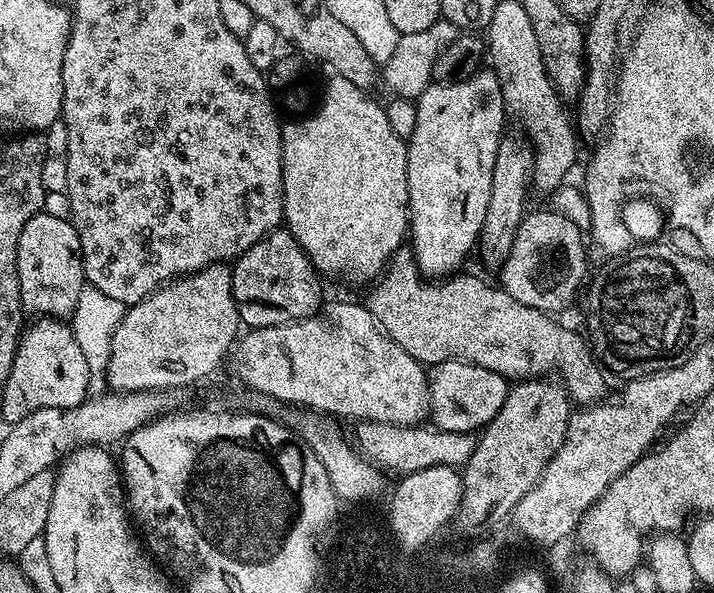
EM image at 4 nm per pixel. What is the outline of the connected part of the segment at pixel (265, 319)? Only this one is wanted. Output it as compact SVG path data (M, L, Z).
M281 226L267 232L245 252L235 257L232 269L232 297L240 310L240 319L249 329L269 328L290 324L293 320L307 320L322 307L321 277L295 238Z

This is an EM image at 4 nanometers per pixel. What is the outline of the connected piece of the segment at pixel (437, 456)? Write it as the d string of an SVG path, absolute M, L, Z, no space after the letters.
M364 422L359 425L356 440L359 451L365 460L373 462L381 469L407 474L430 466L447 466L459 469L468 463L470 454L476 449L478 440L471 432L444 432L435 426L401 426L399 424L373 424Z

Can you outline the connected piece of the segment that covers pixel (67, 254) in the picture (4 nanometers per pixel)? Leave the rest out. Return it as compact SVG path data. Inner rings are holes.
M41 210L22 226L16 251L16 273L20 287L20 306L25 313L33 312L36 318L68 318L76 311L82 290L86 286L84 279L84 255L78 230L71 219L55 216L49 210Z

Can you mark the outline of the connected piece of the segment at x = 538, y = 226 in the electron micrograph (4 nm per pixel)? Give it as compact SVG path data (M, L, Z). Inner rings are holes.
M545 210L545 212L529 211L521 220L514 242L510 246L510 252L504 265L498 269L500 276L499 283L506 294L522 306L530 306L539 312L551 313L552 308L564 308L576 296L576 291L580 288L580 283L584 280L584 275L588 272L589 249L584 249L586 236L580 233L580 228L573 221L571 215L564 216L561 212ZM544 252L549 252L552 256L560 259L560 276L540 276L536 284L544 292L532 292L527 296L524 293L524 276L532 272L532 264L540 264L544 260Z

